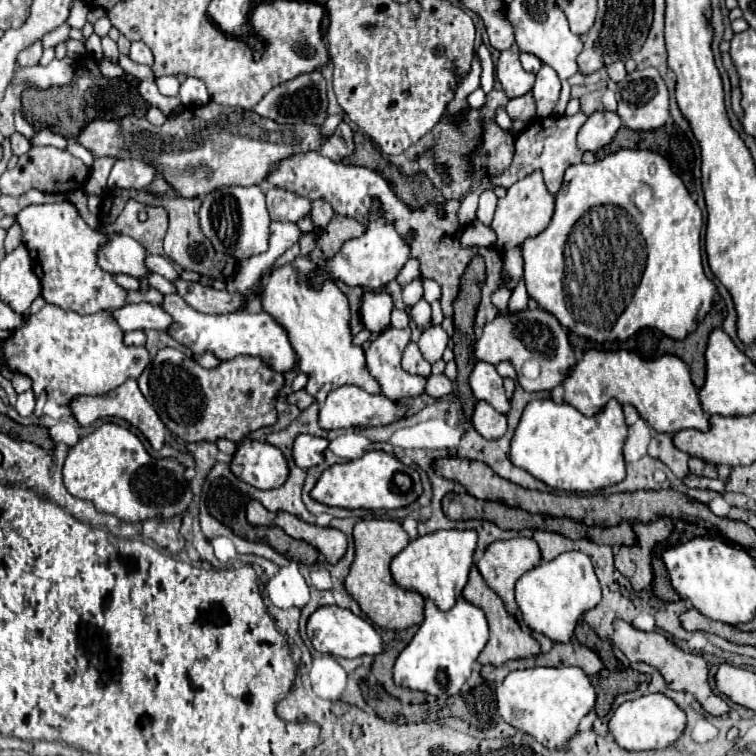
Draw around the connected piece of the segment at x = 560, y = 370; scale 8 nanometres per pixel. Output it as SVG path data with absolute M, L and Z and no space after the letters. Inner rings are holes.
M524 309L524 311L502 311L494 317L494 321L484 325L484 333L476 345L478 361L488 361L498 365L500 361L510 361L518 373L518 383L524 391L550 391L552 387L560 385L570 367L576 363L574 351L568 343L568 331L558 323L554 315L538 309ZM526 363L536 363L536 375L522 371Z

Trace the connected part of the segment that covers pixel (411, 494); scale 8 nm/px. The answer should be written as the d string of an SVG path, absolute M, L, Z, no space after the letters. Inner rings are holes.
M380 449L366 451L362 457L328 467L316 481L310 497L328 507L344 509L398 509L414 503L422 493L420 477L412 467L400 463L394 455Z

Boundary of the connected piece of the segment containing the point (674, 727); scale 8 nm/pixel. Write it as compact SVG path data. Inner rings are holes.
M650 693L634 701L624 701L610 717L610 733L616 743L624 749L644 751L644 749L666 749L672 745L686 727L686 713L666 695Z

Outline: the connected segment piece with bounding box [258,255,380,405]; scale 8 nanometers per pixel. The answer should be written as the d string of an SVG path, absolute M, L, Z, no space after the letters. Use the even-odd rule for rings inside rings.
M298 255L292 263L272 269L260 277L262 309L284 327L290 345L298 355L298 369L306 373L306 391L318 405L326 401L326 395L340 385L358 385L368 393L380 393L380 385L368 373L364 351L352 345L350 335L350 307L346 295L334 281L324 281L318 289L308 283L308 275L320 275L320 263Z

